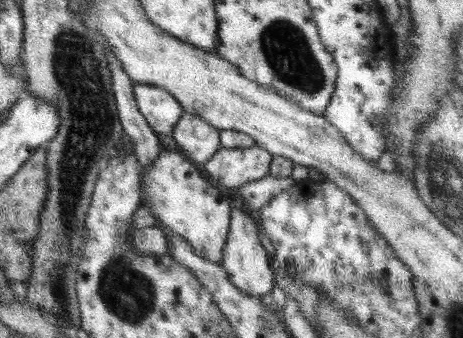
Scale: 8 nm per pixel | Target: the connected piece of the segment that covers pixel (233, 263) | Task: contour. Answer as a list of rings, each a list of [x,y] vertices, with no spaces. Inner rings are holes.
[[[234,205],[231,210],[227,242],[224,244],[223,260],[220,263],[226,269],[228,279],[236,289],[240,289],[242,293],[248,293],[250,297],[261,299],[274,287],[274,275],[270,268],[271,261],[266,249],[260,244],[259,232],[254,219],[250,217],[249,213]]]

